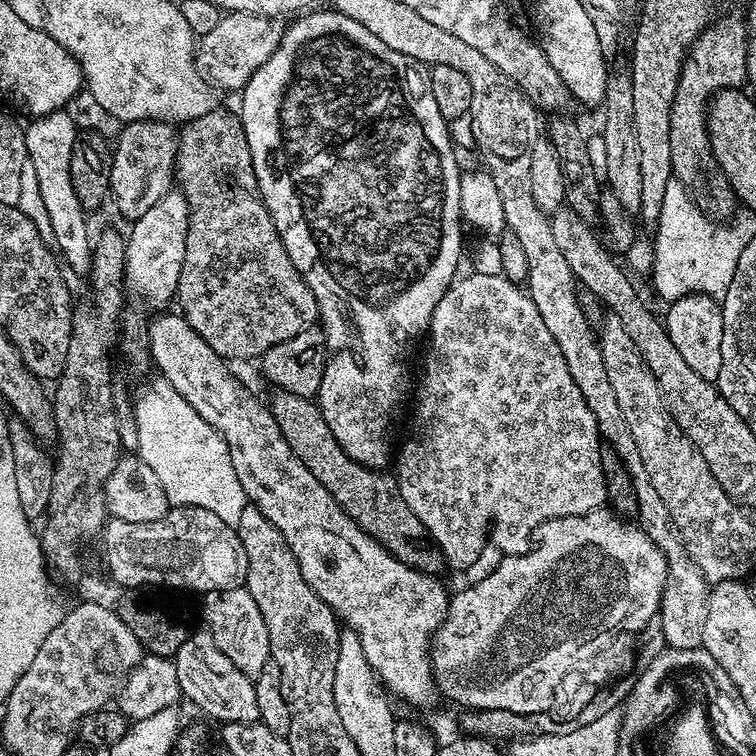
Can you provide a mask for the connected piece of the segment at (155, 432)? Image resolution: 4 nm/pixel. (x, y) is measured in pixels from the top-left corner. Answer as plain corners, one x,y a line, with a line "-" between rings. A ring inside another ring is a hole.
155,379
134,400
140,459
154,470
158,482
162,482
169,505
205,508
218,514
222,522
233,526
239,524
246,510
246,497
242,482
238,482
238,474
234,474
234,462
226,442
218,430
211,428
202,414
198,414
198,410
170,386
170,382

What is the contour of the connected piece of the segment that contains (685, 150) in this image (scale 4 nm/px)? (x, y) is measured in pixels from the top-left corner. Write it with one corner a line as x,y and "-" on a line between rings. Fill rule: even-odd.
709,26
693,41
681,66
680,81
670,110
670,157
673,177
688,189
696,207
716,222
728,222
737,215
738,201
712,153
708,137
708,101
722,88
745,87
748,79
748,30
744,26
740,26
737,32
716,27

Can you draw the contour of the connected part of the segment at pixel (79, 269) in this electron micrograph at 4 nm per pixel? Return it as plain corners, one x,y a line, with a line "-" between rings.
68,110
47,113
45,116
29,119
28,122
24,128
28,163
34,166
34,174
38,177
38,190
42,193
46,214
50,214
50,230
54,230
55,251
62,257
69,273
77,272
78,275
87,277
92,270
94,236
88,233
88,224
84,221
86,209
82,202
78,202
78,194
74,194
74,186
70,182
70,154
74,150
78,127
76,128

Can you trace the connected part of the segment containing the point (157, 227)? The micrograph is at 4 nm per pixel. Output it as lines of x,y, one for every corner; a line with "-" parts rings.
173,190
158,198
146,214
142,214
131,225
132,233
126,236
126,262
124,263
124,279
127,287
132,288
149,304
152,310
160,310
163,304
173,303
178,286
178,278
182,274
182,262
186,258
186,234
188,233
188,203
183,192

